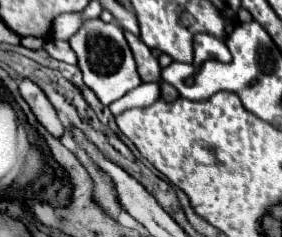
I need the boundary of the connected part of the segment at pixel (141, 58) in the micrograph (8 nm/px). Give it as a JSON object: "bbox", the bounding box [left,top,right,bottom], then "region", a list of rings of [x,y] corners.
{"bbox":[125,32,161,82],"region":[[[125,32],[125,38],[133,50],[133,56],[135,56],[135,62],[137,62],[137,72],[141,76],[143,82],[153,82],[159,78],[159,72],[161,72],[161,66],[157,62],[157,58],[151,54],[151,50],[141,42],[141,38],[133,36],[131,32]]]}

